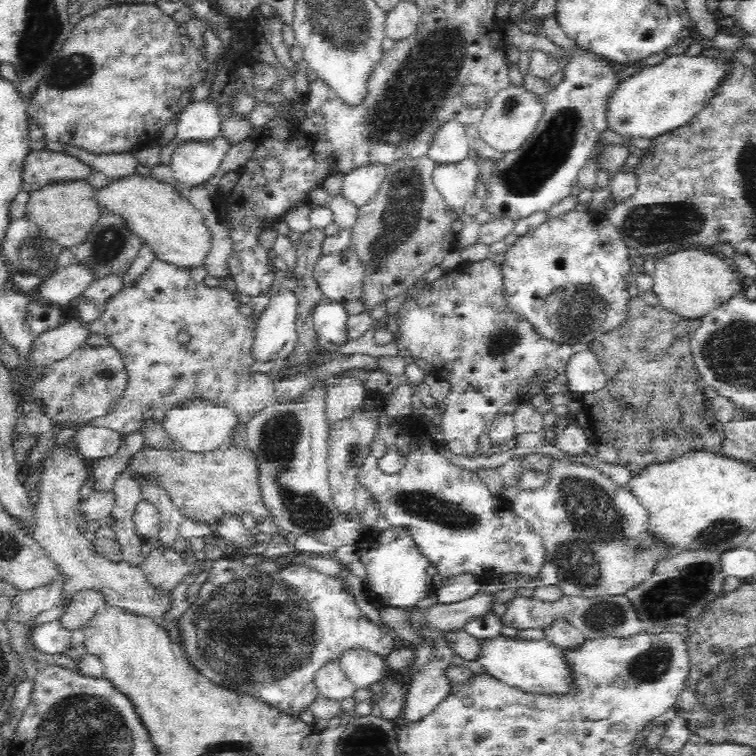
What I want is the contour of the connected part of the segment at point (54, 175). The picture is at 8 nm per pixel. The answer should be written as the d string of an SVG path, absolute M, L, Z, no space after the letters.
M32 151L23 164L23 190L30 194L48 186L87 182L95 168L66 153Z

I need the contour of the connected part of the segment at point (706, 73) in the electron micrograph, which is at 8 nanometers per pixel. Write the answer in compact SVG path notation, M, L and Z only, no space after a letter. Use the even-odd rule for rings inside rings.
M672 54L667 56L659 64L649 66L638 71L634 76L623 79L618 90L612 94L610 104L608 104L608 127L622 134L624 138L650 138L655 139L664 133L670 133L675 129L686 126L688 122L701 110L706 108L706 104L716 96L716 90L734 74L734 68L738 66L736 56L708 56L708 54Z

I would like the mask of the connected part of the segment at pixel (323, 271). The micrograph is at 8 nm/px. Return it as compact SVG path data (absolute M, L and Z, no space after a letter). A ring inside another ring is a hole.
M352 249L322 254L313 272L326 300L342 304L363 296L363 276L364 267Z

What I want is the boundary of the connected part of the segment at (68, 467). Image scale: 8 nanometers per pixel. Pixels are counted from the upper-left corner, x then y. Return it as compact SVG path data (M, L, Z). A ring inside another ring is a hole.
M62 445L50 451L44 461L44 472L39 482L40 500L36 511L36 530L34 540L44 550L46 556L56 564L59 572L66 574L66 586L58 605L68 605L71 596L82 587L96 587L104 591L105 604L124 607L132 614L148 618L166 618L174 606L172 591L162 590L152 585L146 578L141 565L126 561L114 562L97 555L90 541L82 534L80 517L75 513L78 506L78 490L85 480L85 467L82 460ZM69 597L68 599L66 599Z

